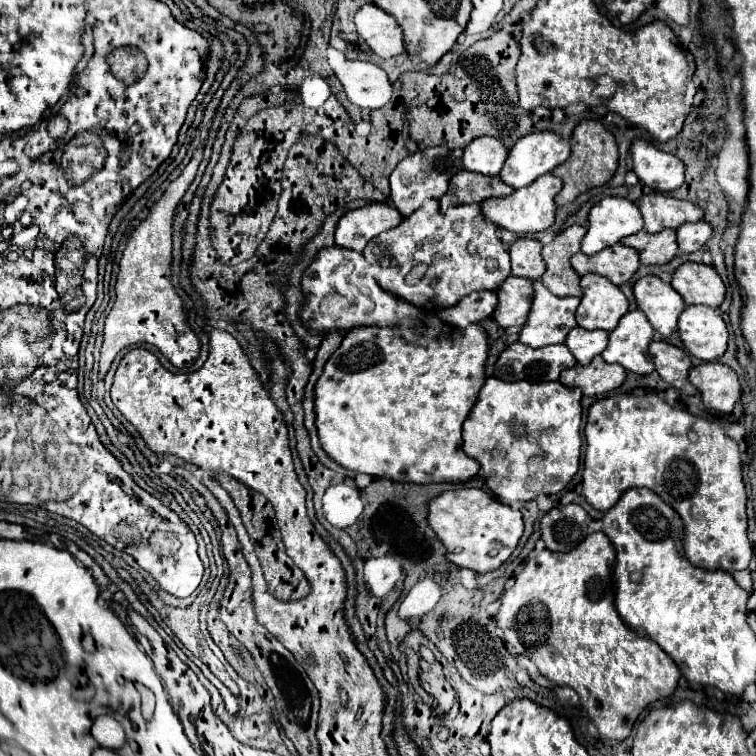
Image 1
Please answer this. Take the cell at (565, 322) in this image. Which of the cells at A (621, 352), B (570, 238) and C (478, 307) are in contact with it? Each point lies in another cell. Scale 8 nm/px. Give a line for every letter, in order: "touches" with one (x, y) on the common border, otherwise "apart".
A: apart
B: touches (555, 294)
C: apart

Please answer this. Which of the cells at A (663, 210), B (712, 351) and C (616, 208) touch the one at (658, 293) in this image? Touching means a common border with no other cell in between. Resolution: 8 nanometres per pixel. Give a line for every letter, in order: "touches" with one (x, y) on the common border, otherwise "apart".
A: apart
B: touches (678, 318)
C: apart

